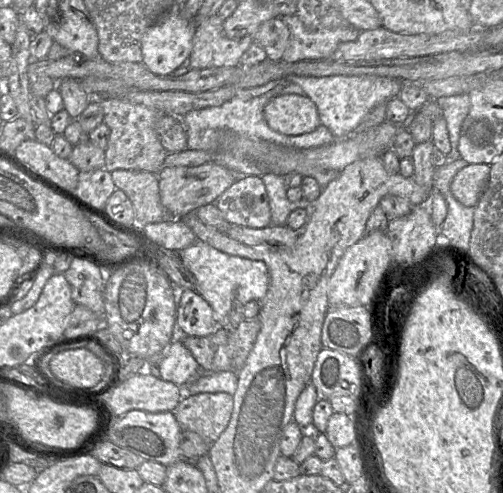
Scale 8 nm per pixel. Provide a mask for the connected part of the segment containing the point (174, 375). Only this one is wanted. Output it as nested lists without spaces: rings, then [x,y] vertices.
[[[173,341],[158,362],[161,379],[185,387],[199,374],[201,367],[181,341]]]

